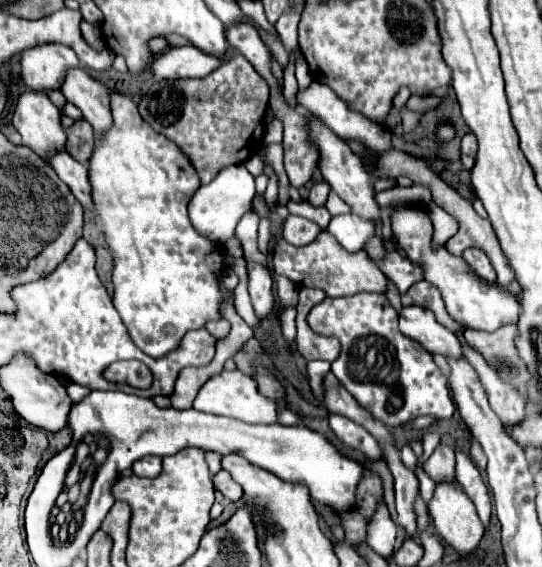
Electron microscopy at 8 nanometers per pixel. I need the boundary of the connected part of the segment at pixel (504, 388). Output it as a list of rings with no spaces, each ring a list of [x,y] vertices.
[[[460,330],[460,334],[456,334],[458,340],[462,342],[462,348],[466,352],[466,360],[476,368],[478,378],[488,394],[490,406],[492,410],[502,418],[502,422],[518,422],[524,418],[524,400],[522,400],[522,392],[512,388],[510,384],[502,382],[496,372],[492,368],[488,368],[486,360],[482,358],[480,352],[474,352],[474,348],[470,348],[470,344],[464,340],[464,330]]]

